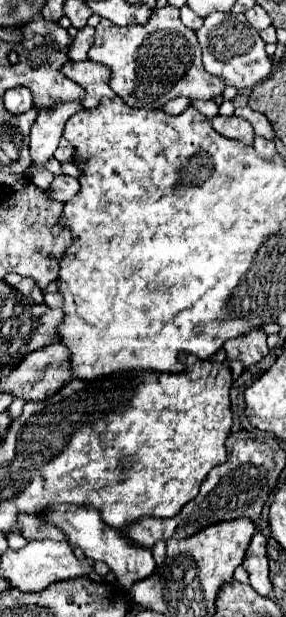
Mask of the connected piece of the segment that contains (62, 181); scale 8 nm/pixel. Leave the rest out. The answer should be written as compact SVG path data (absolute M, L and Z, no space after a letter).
M55 175L51 189L53 189L51 199L59 201L59 203L67 203L77 195L79 181L75 177L69 177L69 175Z

